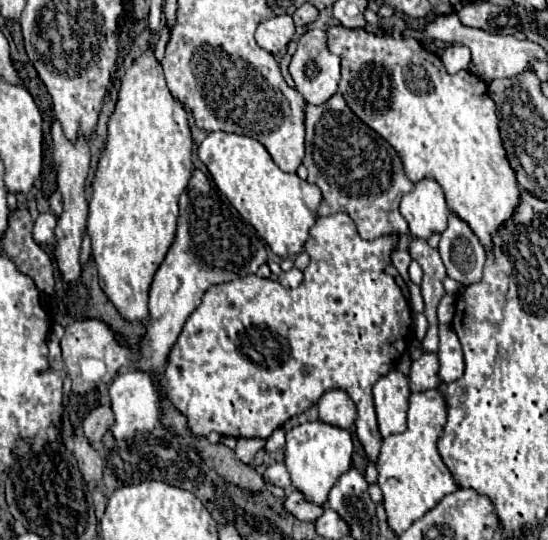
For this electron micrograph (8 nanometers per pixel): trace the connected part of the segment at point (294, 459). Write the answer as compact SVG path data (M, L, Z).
M314 421L314 423L302 423L296 425L286 433L286 469L290 471L292 487L300 491L310 503L314 505L326 505L328 493L334 487L334 483L350 469L350 457L352 457L352 439L346 429Z

